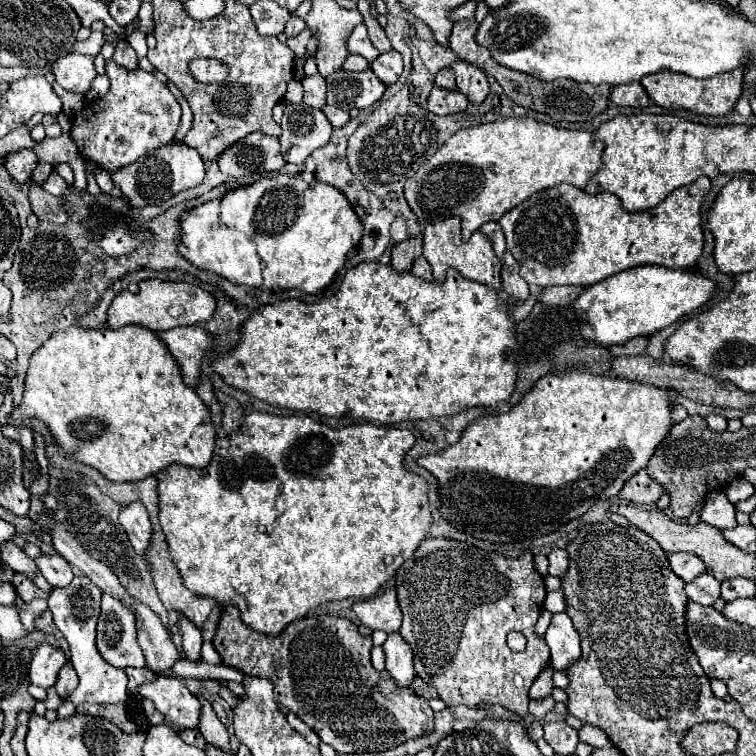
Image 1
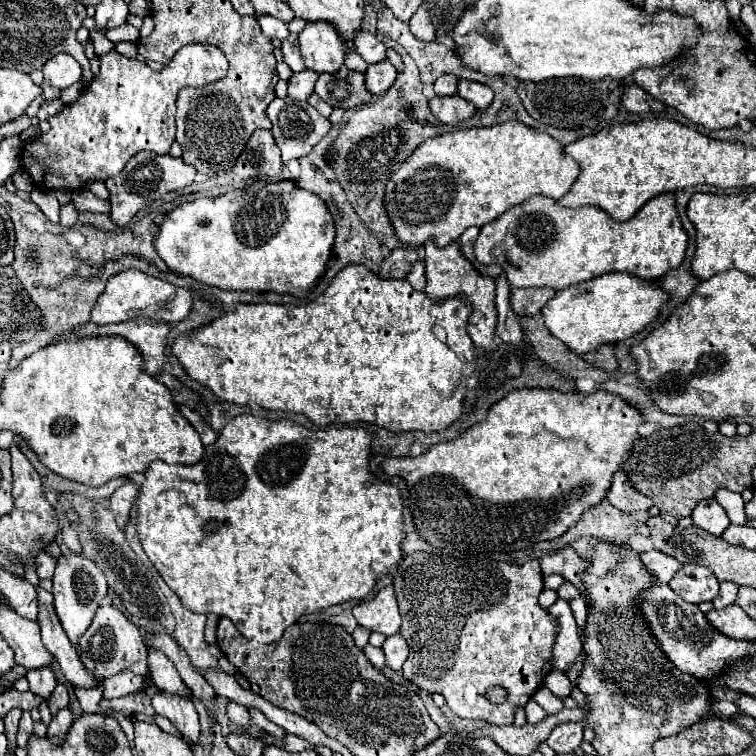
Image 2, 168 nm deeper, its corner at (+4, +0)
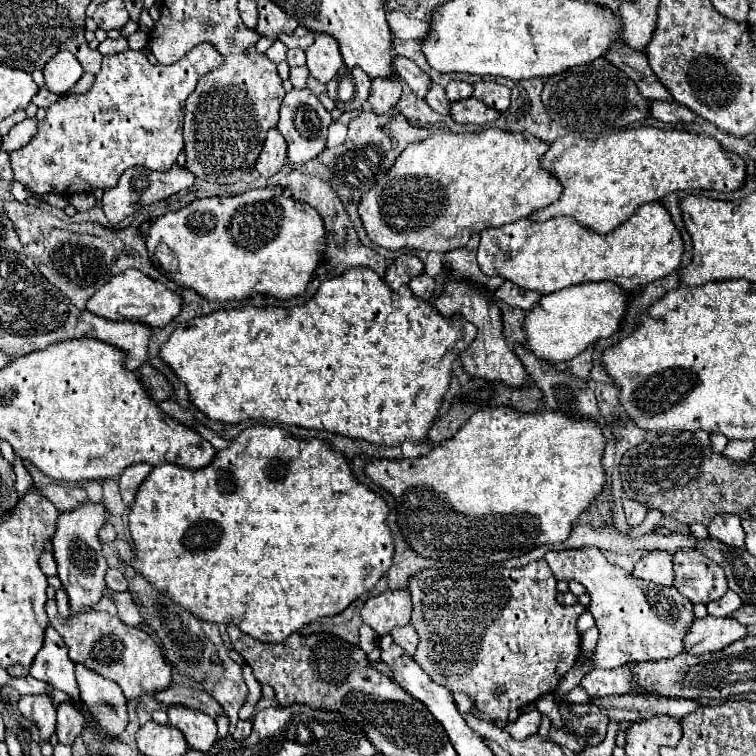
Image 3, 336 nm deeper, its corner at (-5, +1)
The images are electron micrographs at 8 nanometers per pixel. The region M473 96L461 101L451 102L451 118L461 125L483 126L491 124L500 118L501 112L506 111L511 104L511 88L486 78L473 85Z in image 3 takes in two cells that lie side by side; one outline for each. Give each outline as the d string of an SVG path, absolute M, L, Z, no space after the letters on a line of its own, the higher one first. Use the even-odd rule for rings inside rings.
M486 78L480 83L475 83L473 89L473 97L482 101L487 107L495 108L498 112L506 111L510 107L511 88Z
M470 96L461 101L451 102L451 118L461 125L483 126L491 124L500 118L501 112L495 108L487 107L476 97Z

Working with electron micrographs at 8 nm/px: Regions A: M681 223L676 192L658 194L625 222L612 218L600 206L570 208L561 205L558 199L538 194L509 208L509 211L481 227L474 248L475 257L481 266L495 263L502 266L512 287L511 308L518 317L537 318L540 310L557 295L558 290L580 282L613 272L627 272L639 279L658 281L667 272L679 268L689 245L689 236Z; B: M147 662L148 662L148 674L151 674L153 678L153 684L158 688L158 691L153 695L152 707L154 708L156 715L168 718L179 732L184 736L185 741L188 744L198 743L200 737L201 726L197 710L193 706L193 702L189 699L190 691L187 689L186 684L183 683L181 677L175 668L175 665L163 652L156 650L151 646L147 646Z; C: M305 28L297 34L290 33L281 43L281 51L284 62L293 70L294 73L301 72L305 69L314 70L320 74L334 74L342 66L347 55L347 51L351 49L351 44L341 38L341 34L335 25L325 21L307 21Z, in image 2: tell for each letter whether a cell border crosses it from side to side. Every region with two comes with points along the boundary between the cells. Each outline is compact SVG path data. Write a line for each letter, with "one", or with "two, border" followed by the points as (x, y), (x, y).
A: two, border (512, 287), (546, 286), (552, 287), (556, 291)
B: two, border (158, 689), (166, 689), (188, 697)
C: two, border (298, 35), (299, 54), (306, 68)

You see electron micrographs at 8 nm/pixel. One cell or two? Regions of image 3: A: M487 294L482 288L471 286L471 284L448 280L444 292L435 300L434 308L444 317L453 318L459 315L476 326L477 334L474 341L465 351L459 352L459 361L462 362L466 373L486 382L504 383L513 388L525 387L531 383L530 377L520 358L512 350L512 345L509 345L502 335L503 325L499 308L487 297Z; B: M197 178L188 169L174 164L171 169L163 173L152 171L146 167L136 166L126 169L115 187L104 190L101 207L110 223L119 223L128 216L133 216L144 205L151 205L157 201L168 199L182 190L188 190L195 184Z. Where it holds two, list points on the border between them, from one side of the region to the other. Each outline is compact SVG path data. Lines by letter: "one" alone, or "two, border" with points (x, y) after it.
A: one
B: one

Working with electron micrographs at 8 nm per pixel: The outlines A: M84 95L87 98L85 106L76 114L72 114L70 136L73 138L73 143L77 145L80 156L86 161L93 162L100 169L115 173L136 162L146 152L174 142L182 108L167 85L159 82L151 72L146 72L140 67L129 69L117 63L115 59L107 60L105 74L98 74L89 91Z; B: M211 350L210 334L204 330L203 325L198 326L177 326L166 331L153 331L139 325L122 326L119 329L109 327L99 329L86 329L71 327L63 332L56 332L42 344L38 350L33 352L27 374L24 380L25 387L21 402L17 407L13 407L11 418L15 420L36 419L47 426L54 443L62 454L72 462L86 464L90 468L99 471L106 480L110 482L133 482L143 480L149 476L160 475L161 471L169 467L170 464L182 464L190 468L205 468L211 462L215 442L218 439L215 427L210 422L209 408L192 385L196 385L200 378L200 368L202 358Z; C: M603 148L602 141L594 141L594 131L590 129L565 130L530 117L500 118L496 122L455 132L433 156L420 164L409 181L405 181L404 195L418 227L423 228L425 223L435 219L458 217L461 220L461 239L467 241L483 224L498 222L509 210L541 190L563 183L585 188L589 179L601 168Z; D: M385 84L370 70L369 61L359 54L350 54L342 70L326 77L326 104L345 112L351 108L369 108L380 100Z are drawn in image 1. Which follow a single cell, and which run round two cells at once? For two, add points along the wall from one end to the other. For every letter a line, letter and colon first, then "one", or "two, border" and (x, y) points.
A: two, border (105, 73), (109, 83), (108, 89), (102, 96), (87, 101)
B: two, border (156, 331), (156, 335), (177, 363), (182, 380), (191, 387)
C: one
D: two, border (342, 69), (351, 71), (369, 69)

